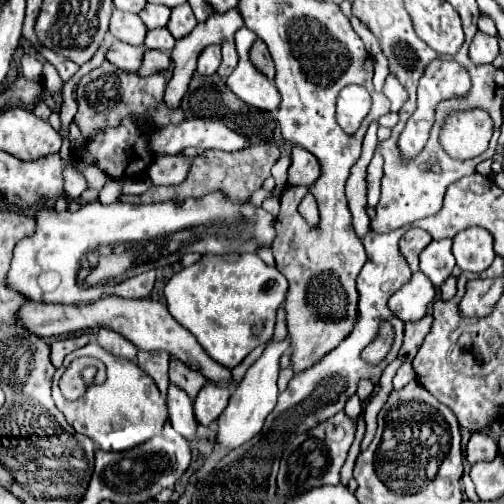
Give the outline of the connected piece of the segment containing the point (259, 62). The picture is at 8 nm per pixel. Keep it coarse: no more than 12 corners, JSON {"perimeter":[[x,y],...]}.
{"perimeter":[[260,39],[250,49],[250,61],[270,81],[274,79],[274,61]]}

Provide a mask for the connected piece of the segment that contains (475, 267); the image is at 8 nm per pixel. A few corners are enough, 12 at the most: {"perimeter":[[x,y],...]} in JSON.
{"perimeter":[[468,227],[454,237],[462,271],[482,273],[494,261],[492,235]]}

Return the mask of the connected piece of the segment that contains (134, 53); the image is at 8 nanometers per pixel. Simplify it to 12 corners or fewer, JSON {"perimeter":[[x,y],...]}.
{"perimeter":[[114,41],[106,51],[106,61],[136,71],[144,53],[144,45],[132,47]]}

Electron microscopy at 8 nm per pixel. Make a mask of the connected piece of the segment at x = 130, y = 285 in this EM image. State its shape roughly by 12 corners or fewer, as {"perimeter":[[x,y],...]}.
{"perimeter":[[154,271],[114,285],[112,295],[148,299],[156,279]]}

